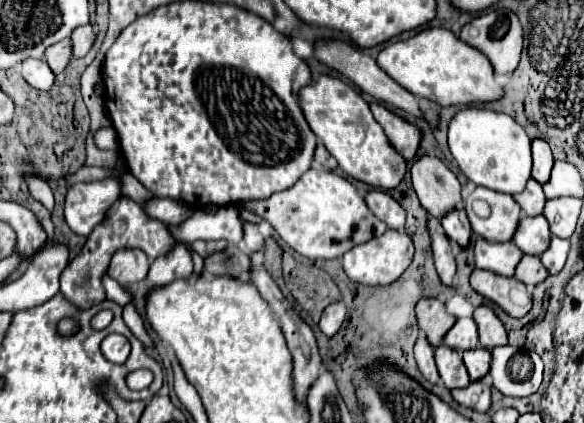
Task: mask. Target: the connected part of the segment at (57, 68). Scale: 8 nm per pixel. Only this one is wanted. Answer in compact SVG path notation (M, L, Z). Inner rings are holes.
M68 38L62 40L62 42L58 42L58 44L52 44L44 52L46 62L48 62L48 66L50 66L50 70L54 74L60 74L66 68L66 64L70 62L70 54L72 54L72 44L70 44Z

